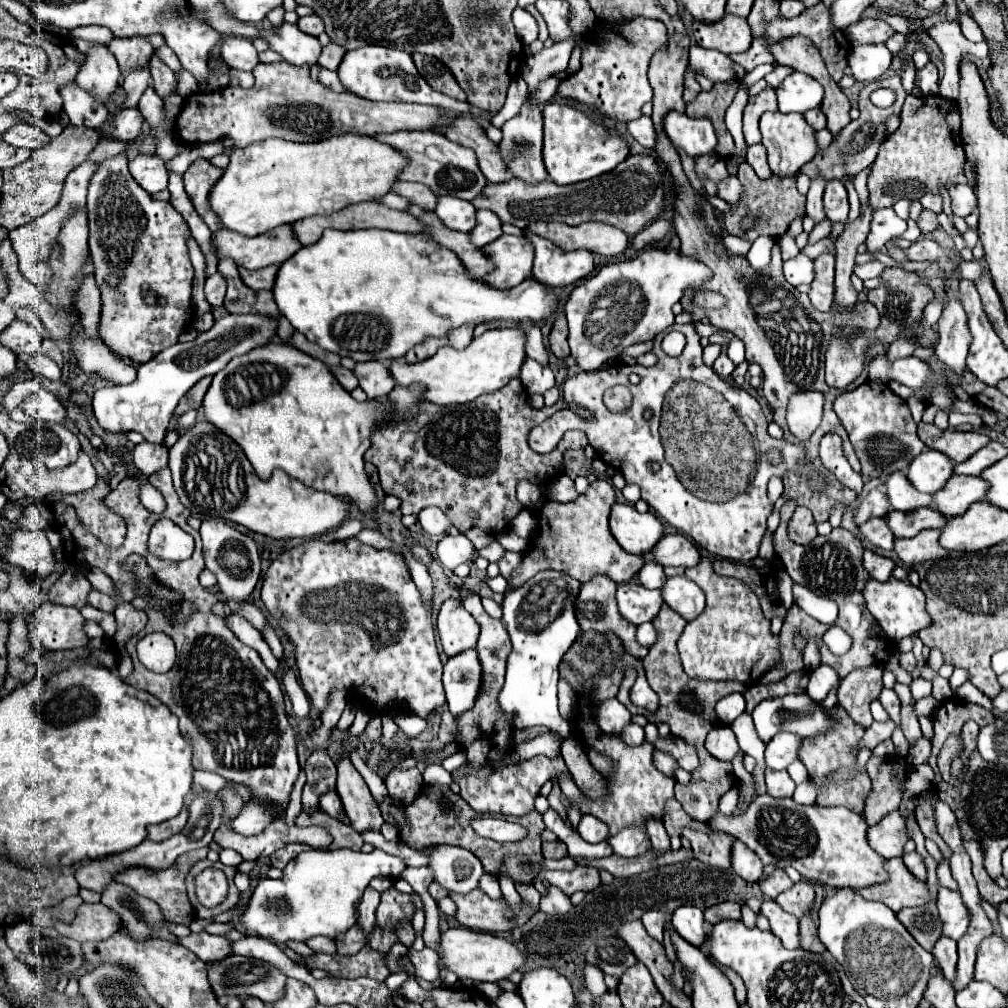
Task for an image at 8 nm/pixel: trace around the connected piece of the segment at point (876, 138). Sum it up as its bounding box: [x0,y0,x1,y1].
[800,75,906,181]

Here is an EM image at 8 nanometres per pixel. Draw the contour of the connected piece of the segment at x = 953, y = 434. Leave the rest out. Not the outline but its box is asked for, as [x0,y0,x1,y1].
[918,423,990,463]

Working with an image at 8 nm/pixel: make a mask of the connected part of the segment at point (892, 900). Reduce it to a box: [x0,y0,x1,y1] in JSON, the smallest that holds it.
[858,857,932,913]

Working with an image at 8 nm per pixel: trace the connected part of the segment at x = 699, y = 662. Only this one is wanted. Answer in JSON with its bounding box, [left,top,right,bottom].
[678,557,780,683]

